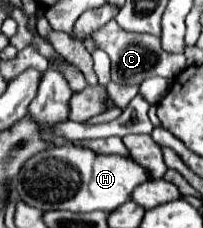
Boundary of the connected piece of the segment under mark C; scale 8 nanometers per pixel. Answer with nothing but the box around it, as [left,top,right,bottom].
[93,19,187,85]

